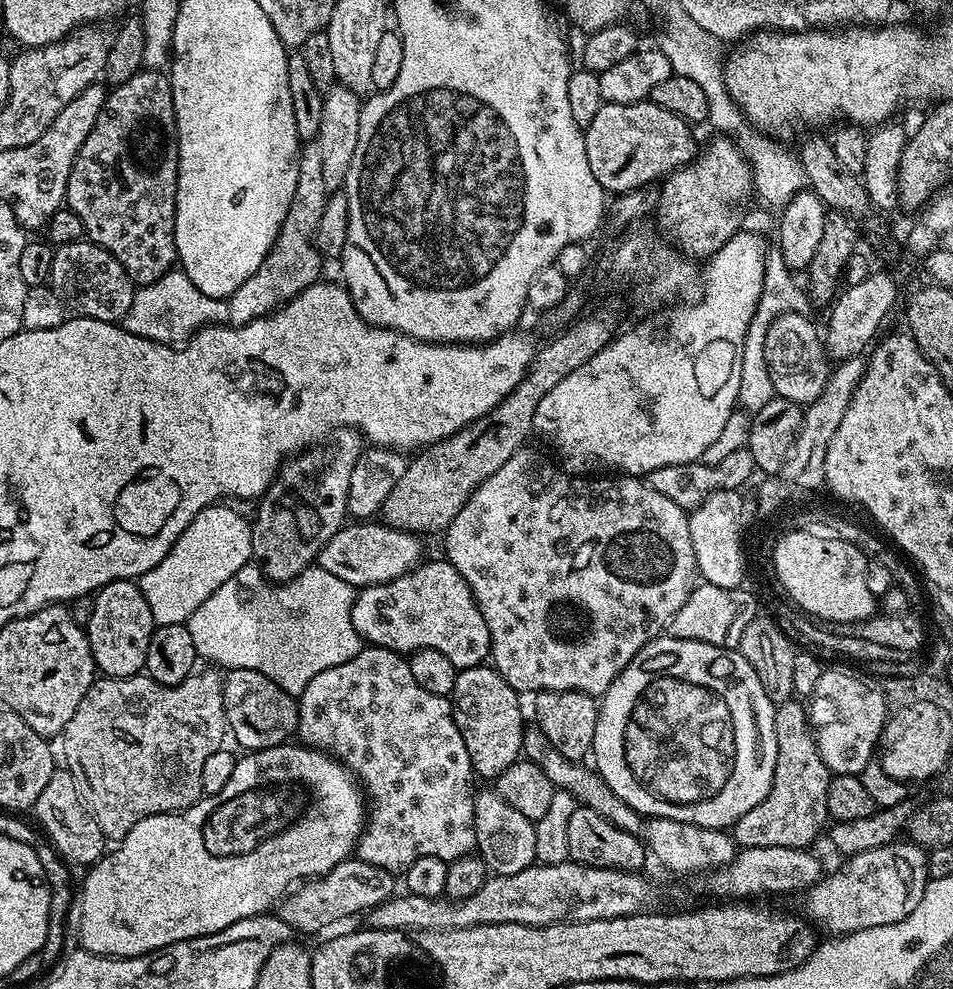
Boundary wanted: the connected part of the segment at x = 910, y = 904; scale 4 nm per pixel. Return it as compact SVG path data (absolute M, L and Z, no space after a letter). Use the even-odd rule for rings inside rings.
M897 842L878 846L878 850L849 856L843 863L837 872L829 876L827 873L807 889L803 897L803 915L821 933L828 932L824 934L829 937L849 936L858 930L902 922L902 918L906 918L906 914L911 914L914 906L922 902L922 894L929 882L928 852L919 844Z

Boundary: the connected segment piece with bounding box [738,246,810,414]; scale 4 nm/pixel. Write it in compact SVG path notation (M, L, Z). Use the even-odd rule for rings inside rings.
M772 246L764 254L764 281L762 282L762 294L758 306L754 310L754 318L746 330L744 349L742 350L742 382L740 383L741 409L755 414L770 402L774 395L771 386L770 372L767 369L765 343L766 334L771 324L780 315L787 312L807 313L810 308L808 293L803 287L796 285L793 269L786 266L786 258L782 258L782 250L778 246Z

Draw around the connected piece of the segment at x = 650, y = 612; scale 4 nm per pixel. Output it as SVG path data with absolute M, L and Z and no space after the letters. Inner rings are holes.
M532 446L519 448L513 456L486 482L482 482L470 494L466 506L458 510L454 522L443 533L443 555L466 578L470 590L474 594L478 606L482 610L482 618L486 618L486 626L490 630L492 651L491 663L497 672L510 682L512 689L521 694L535 694L550 690L578 690L597 698L620 676L620 672L647 644L657 639L659 632L668 627L670 618L682 610L682 602L690 598L692 589L698 580L694 546L690 542L689 513L679 508L666 494L658 494L643 479L627 474L617 475L617 480L583 480L583 475L565 472L555 459L547 460L540 452L535 452Z

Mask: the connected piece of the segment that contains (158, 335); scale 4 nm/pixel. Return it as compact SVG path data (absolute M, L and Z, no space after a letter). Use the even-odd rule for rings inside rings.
M173 270L158 278L158 282L137 287L134 302L124 315L122 327L130 334L150 338L159 344L180 346L191 340L200 329L225 323L227 319L227 300L210 298L210 294L202 294L202 290L198 290L198 286L190 282L190 278L183 270Z

